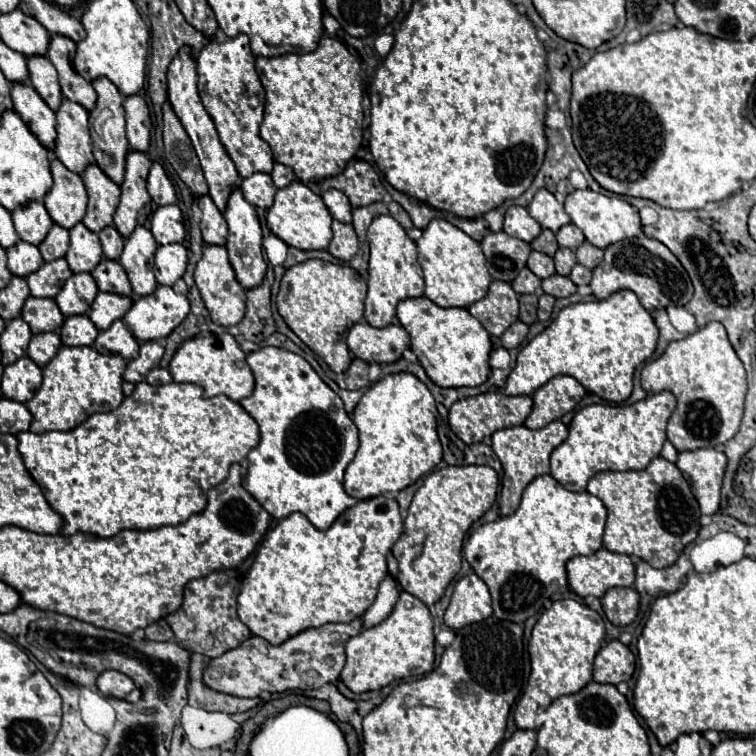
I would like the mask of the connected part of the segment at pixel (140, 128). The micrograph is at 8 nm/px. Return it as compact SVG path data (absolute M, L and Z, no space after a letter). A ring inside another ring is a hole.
M128 96L124 98L126 110L126 132L130 148L136 152L146 152L150 146L150 110L144 98Z

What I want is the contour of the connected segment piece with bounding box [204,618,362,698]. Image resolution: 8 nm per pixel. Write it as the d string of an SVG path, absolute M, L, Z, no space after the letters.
M362 618L352 620L350 624L324 624L320 628L308 628L296 636L292 636L290 640L286 640L280 646L272 646L270 642L266 642L260 636L250 636L244 644L240 644L234 650L224 652L222 656L214 658L208 668L204 670L204 684L208 684L212 690L218 692L226 692L232 696L240 696L240 698L254 698L260 696L262 692L284 692L284 690L292 690L292 688L320 688L328 682L338 680L342 668L344 668L344 644L348 638L358 636L362 632Z

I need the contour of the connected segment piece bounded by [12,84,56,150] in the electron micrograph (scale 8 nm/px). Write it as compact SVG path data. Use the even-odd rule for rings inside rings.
M14 84L12 102L16 114L30 128L30 132L40 140L40 144L48 150L54 150L56 116L48 108L48 104L40 98L40 94L30 84Z

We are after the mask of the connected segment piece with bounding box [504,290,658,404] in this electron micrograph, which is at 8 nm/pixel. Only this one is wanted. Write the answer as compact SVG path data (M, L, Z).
M618 290L612 296L604 300L594 300L594 302L578 302L578 304L568 304L558 312L558 316L552 320L548 328L544 328L538 336L534 336L520 352L516 358L516 366L510 372L504 394L508 396L520 396L520 394L534 394L536 388L544 386L550 378L558 374L568 374L576 378L588 392L620 404L632 394L632 376L638 364L648 360L656 348L658 340L658 328L650 316L650 312L640 304L638 296L632 290Z

